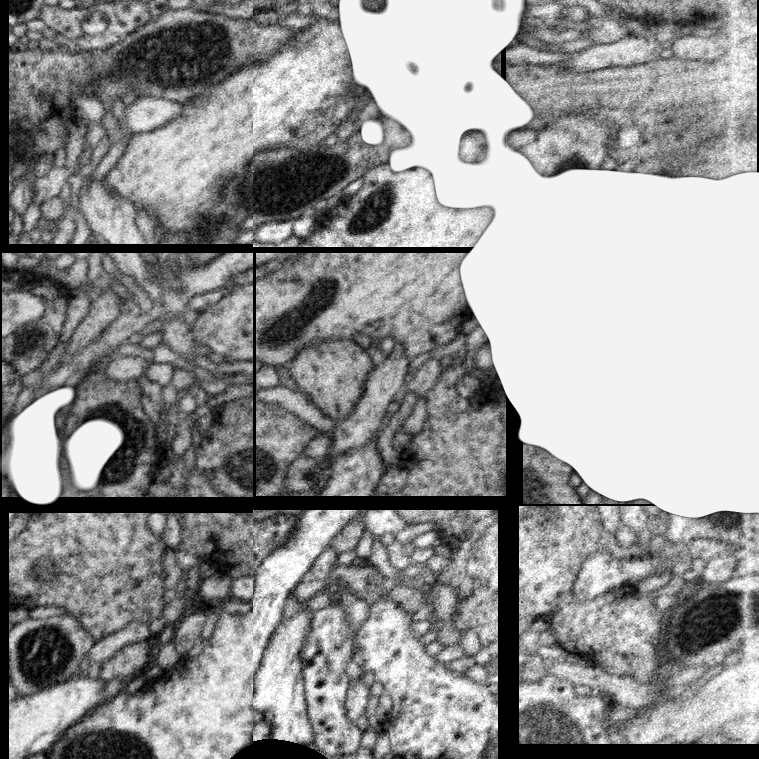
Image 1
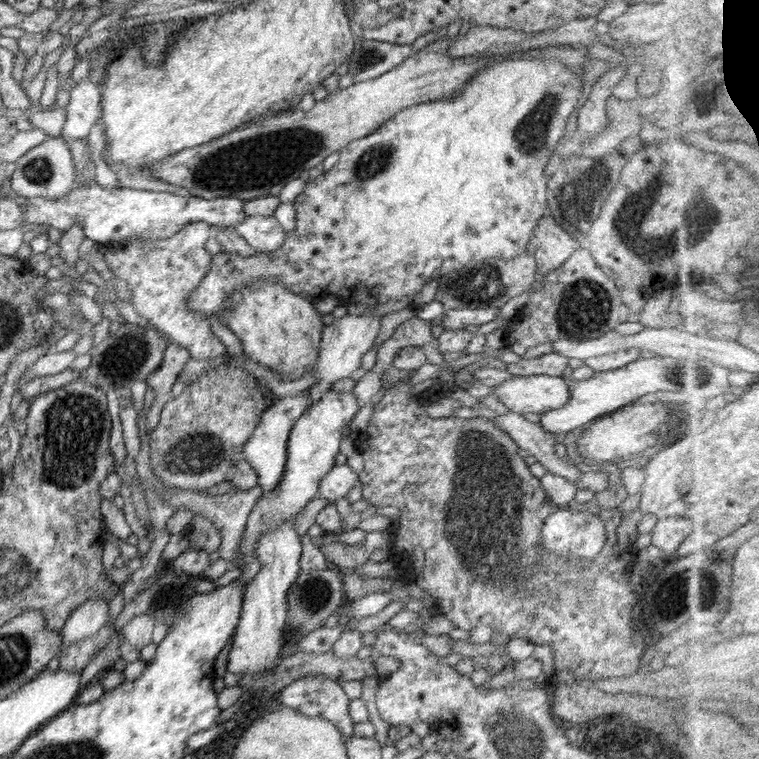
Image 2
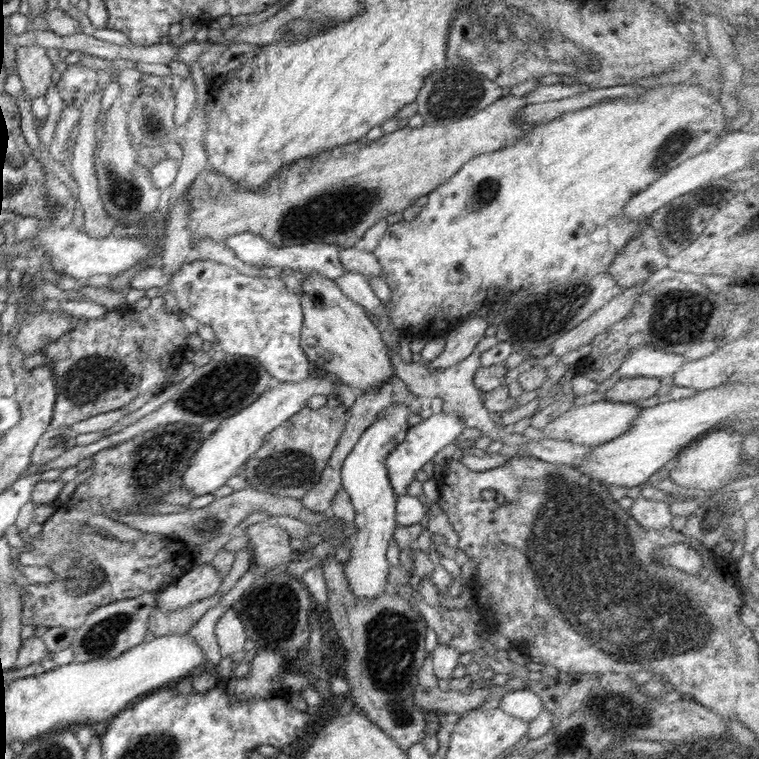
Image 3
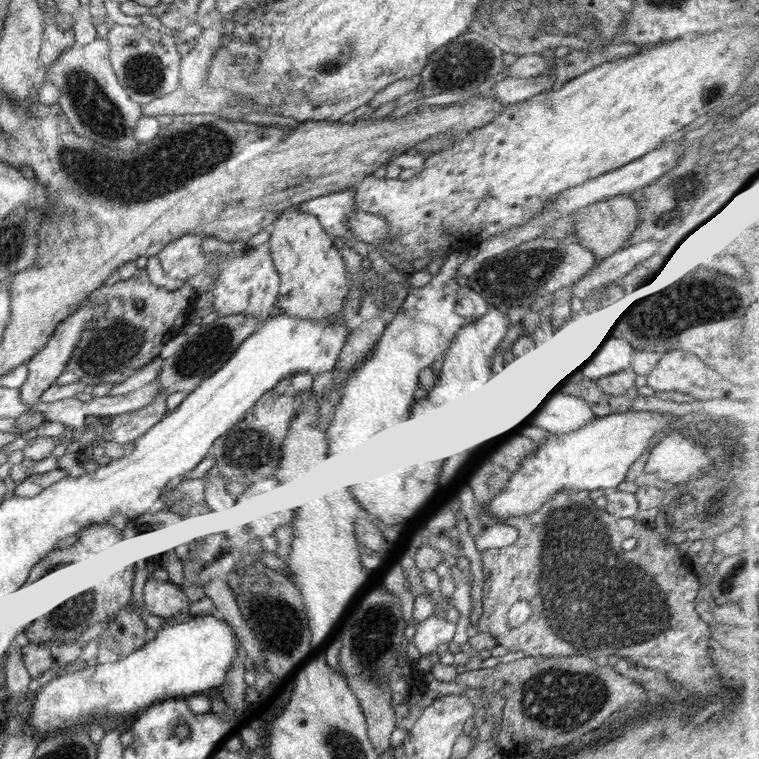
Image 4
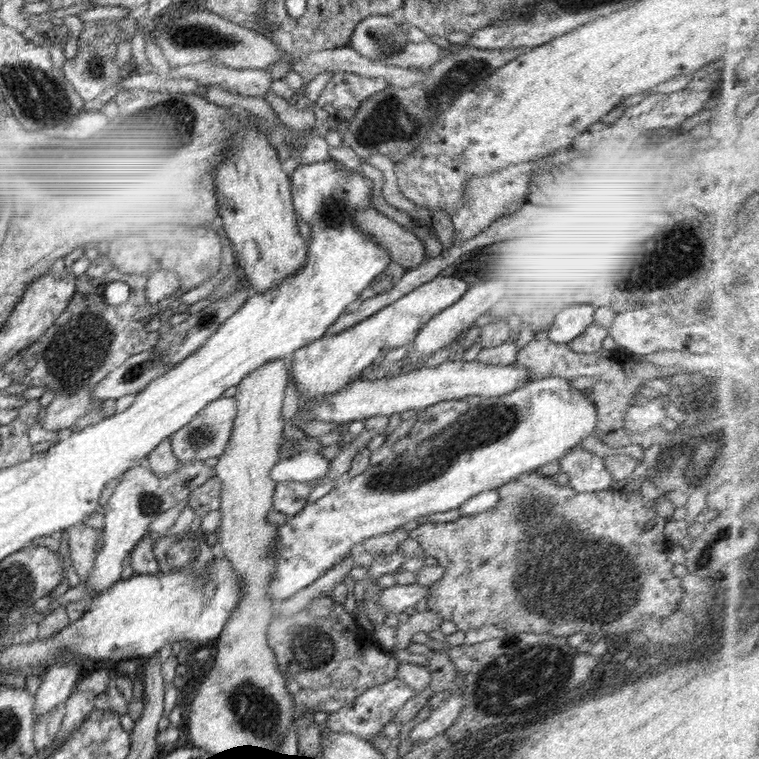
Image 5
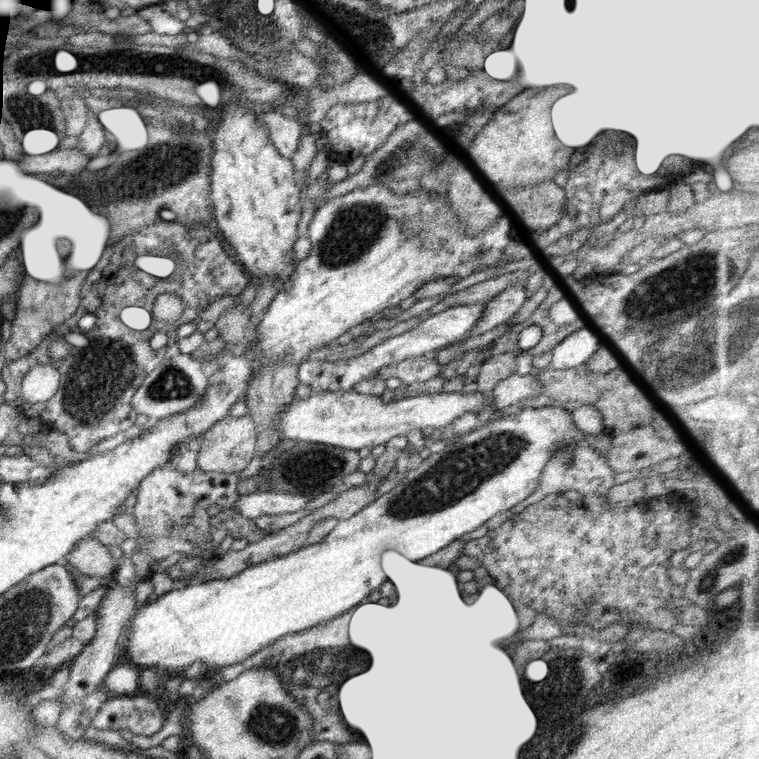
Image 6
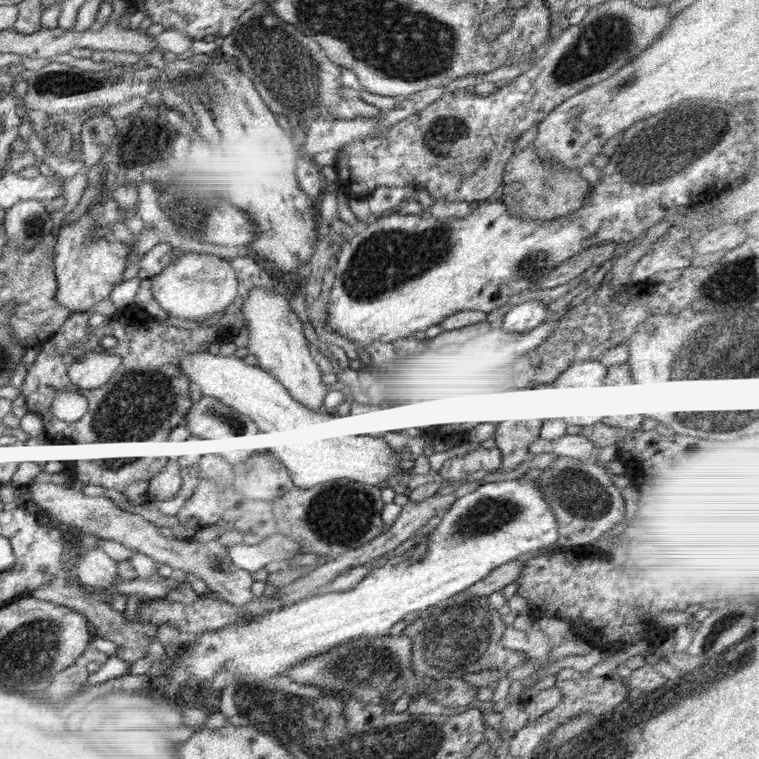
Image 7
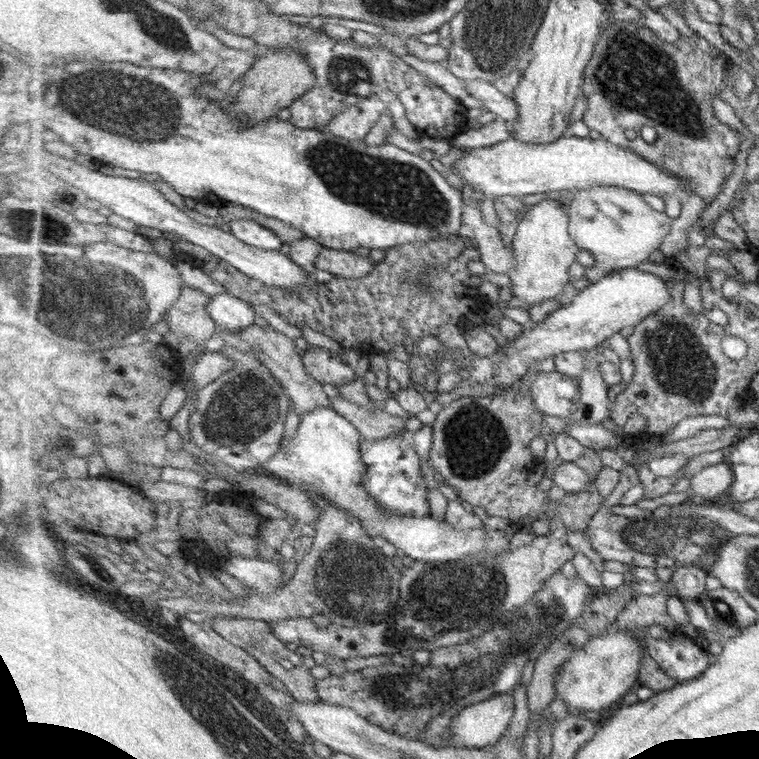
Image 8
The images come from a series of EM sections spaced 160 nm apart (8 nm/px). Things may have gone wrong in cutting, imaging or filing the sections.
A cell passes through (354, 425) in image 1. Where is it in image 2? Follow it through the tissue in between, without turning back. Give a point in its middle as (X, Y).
(343, 344)

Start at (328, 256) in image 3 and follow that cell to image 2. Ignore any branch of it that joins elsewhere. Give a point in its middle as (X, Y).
(108, 216)

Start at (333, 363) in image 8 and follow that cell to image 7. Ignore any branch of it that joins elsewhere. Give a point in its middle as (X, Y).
(456, 470)

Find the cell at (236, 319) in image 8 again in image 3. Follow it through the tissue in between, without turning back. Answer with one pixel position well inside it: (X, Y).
(643, 362)

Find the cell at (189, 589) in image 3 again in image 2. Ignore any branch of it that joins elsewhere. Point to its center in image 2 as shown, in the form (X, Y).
(90, 618)

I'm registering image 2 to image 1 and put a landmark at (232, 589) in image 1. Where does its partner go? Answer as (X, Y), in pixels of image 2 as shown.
(188, 573)

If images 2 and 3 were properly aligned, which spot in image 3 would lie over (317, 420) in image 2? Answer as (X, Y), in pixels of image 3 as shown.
(404, 455)

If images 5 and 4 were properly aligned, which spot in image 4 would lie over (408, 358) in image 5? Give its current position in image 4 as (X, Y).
(451, 373)

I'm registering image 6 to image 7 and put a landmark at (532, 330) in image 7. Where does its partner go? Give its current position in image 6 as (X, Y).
(527, 294)

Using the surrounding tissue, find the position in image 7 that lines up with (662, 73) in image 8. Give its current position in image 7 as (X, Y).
(128, 137)

